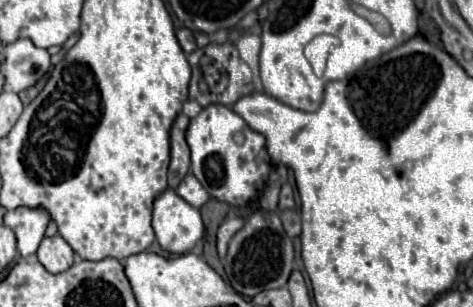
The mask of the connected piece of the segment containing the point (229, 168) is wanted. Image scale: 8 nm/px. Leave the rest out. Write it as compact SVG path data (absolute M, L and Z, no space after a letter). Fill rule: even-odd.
M210 104L202 108L198 116L190 118L186 142L190 146L192 174L200 180L210 196L232 206L244 206L262 194L272 170L270 156L266 152L266 140L258 132L252 132L232 108L224 104ZM236 134L242 134L244 138L240 144L234 140Z

